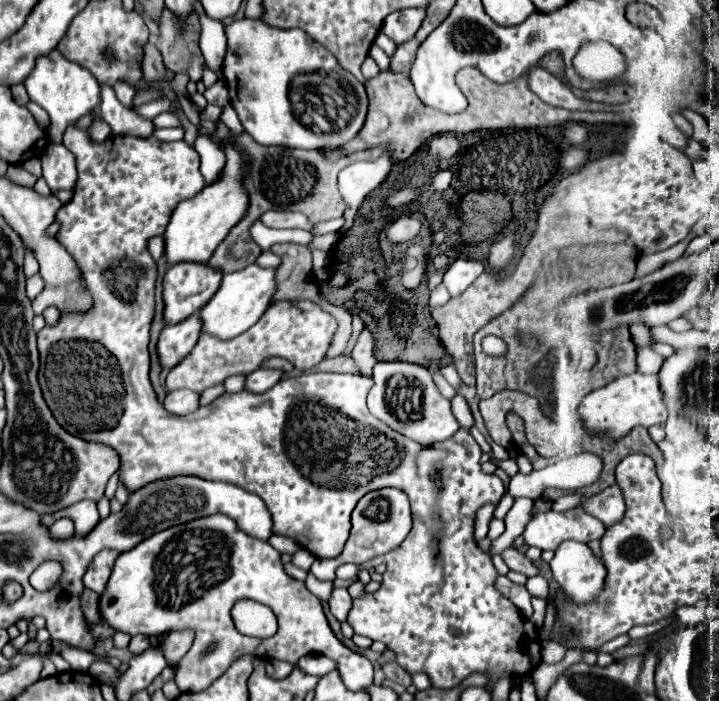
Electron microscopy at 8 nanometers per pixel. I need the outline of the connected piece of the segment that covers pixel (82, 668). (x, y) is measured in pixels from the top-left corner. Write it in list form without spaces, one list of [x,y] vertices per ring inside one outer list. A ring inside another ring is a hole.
[[[63,648],[59,654],[63,660],[67,660],[71,664],[71,670],[79,670],[79,672],[87,672],[94,661],[103,659],[91,654],[91,652],[75,650],[75,648]]]

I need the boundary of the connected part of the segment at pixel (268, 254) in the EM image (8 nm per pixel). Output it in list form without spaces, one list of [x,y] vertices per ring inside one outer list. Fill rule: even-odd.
[[[265,250],[265,252],[261,252],[261,256],[257,258],[257,264],[263,266],[263,268],[277,268],[277,266],[281,264],[281,260],[279,260],[279,256],[275,256],[271,250]]]

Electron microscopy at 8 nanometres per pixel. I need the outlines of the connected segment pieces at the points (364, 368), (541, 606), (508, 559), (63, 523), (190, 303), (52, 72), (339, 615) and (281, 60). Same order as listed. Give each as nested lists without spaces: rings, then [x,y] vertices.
[[[364,328],[357,341],[361,341],[361,346],[353,348],[351,356],[357,362],[357,366],[361,368],[361,374],[371,376],[371,368],[377,362],[377,358],[375,358],[375,338],[367,328]]]
[[[533,598],[531,604],[533,604],[533,616],[531,616],[529,620],[533,620],[533,624],[535,624],[537,628],[541,628],[543,618],[545,618],[545,606],[547,606],[547,602],[541,600],[541,598]]]
[[[509,548],[509,550],[505,550],[501,556],[503,556],[505,564],[507,564],[511,570],[515,570],[515,572],[521,572],[521,574],[525,574],[527,578],[541,574],[541,572],[539,572],[539,568],[537,568],[535,564],[531,564],[531,560],[529,560],[525,554],[517,552],[515,548]]]
[[[57,520],[49,530],[51,530],[51,536],[55,536],[55,538],[69,538],[75,532],[71,520]]]
[[[197,262],[173,264],[163,280],[165,322],[179,324],[193,312],[201,310],[219,290],[223,274],[217,268]]]
[[[53,50],[47,56],[39,56],[35,70],[25,78],[23,84],[27,88],[29,98],[33,102],[37,102],[49,114],[49,118],[51,118],[49,138],[53,144],[61,144],[61,136],[63,136],[65,128],[71,122],[77,122],[81,116],[93,112],[101,102],[99,84],[93,78],[93,74],[87,72],[87,68],[81,68],[79,64],[65,60],[65,56],[61,56],[61,52],[57,52],[57,50]]]
[[[333,588],[331,596],[329,596],[329,608],[331,608],[331,614],[339,622],[347,620],[347,614],[351,610],[351,596],[349,596],[347,588]]]
[[[235,20],[229,26],[225,26],[227,36],[227,56],[223,62],[223,76],[229,86],[231,106],[235,108],[245,132],[263,146],[289,146],[289,148],[339,148],[345,142],[353,140],[357,132],[365,124],[367,104],[357,102],[357,112],[347,124],[345,130],[339,130],[335,134],[321,134],[313,132],[311,128],[304,126],[293,116],[291,102],[289,102],[289,84],[293,76],[301,72],[345,72],[337,58],[325,50],[325,46],[305,34],[303,30],[281,30],[263,24],[261,20]]]

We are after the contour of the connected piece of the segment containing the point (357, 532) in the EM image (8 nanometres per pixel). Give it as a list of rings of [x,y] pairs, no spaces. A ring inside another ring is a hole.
[[[381,488],[381,490],[369,492],[355,506],[351,522],[353,522],[351,536],[345,544],[343,554],[333,559],[316,558],[312,564],[310,572],[318,579],[334,581],[334,569],[339,567],[339,564],[365,564],[365,562],[373,560],[375,556],[395,550],[411,530],[411,510],[409,510],[407,494],[397,488]]]

